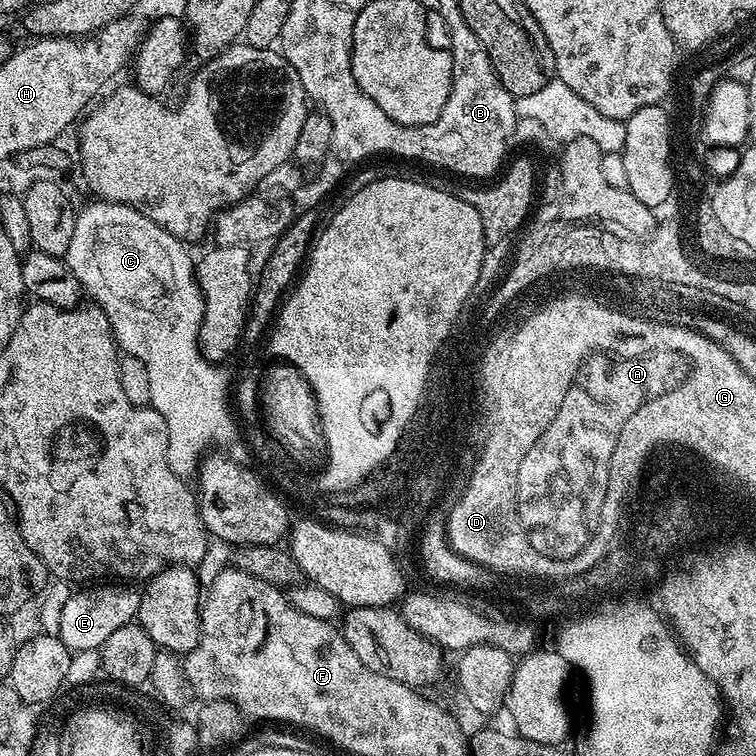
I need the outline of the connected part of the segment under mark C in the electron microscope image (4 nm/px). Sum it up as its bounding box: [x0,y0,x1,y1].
[66,198,232,478]

